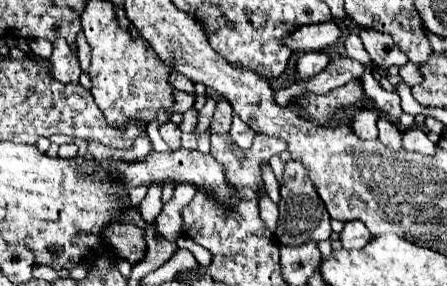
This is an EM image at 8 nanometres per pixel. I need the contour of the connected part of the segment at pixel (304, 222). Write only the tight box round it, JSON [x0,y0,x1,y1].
[274,161,330,247]

